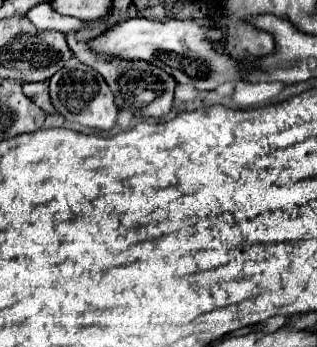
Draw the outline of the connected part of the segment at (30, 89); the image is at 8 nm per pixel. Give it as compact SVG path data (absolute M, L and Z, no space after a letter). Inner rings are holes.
M39 81L39 83L21 83L23 93L33 99L45 113L53 113L53 105L49 101L49 81Z

